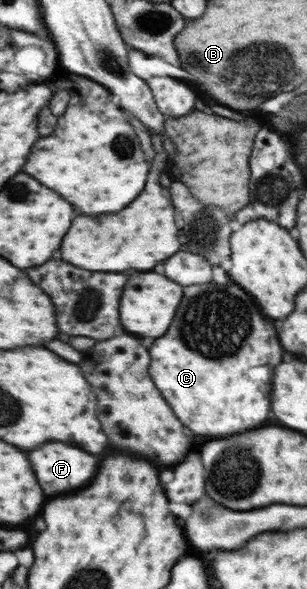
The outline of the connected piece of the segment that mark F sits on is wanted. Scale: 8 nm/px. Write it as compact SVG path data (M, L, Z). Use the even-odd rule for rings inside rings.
M50 442L28 452L32 456L32 468L40 476L40 488L44 492L70 492L86 486L98 468L100 458L86 454L66 444Z

